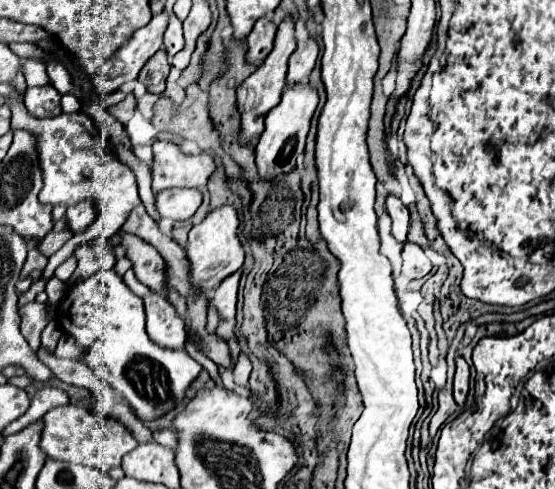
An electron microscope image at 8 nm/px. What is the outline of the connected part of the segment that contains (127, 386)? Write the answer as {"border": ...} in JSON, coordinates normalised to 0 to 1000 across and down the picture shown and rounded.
{"border":[[[177,554],[166,566],[137,579],[105,624],[101,656],[112,669],[112,677],[126,681],[141,697],[141,706],[155,714],[151,742],[202,796],[216,800],[220,812],[249,849],[249,857],[256,861],[281,861],[303,840],[303,832],[317,832],[332,816],[342,783],[364,759],[364,746],[357,746],[332,714],[321,714],[321,718],[292,714],[267,693],[263,673],[259,673],[259,624],[252,607],[245,607],[223,583],[220,566],[209,562],[205,554]]]}

